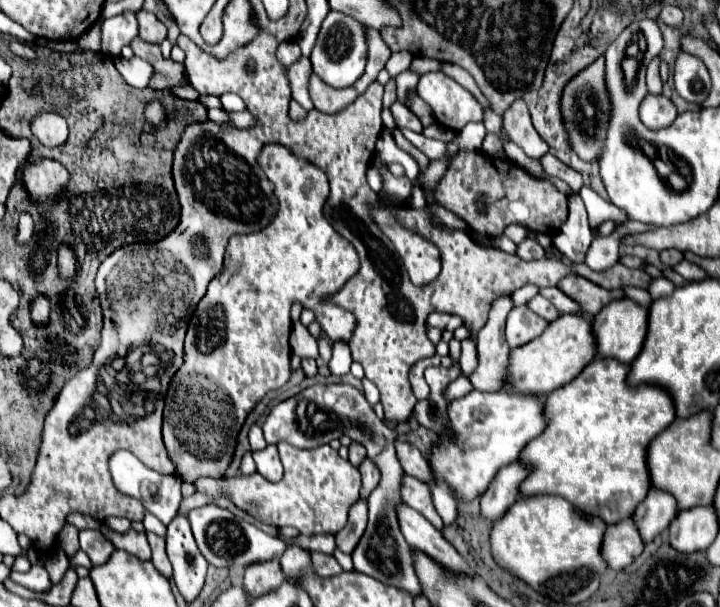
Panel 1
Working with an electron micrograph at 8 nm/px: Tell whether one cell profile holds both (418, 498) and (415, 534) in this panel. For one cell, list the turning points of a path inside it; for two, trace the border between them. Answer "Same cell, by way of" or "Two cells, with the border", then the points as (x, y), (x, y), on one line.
Two cells, with the border (402, 502), (408, 504), (408, 506), (411, 506), (414, 510), (420, 512), (420, 514), (422, 514), (422, 516), (425, 516), (438, 530), (442, 531)

